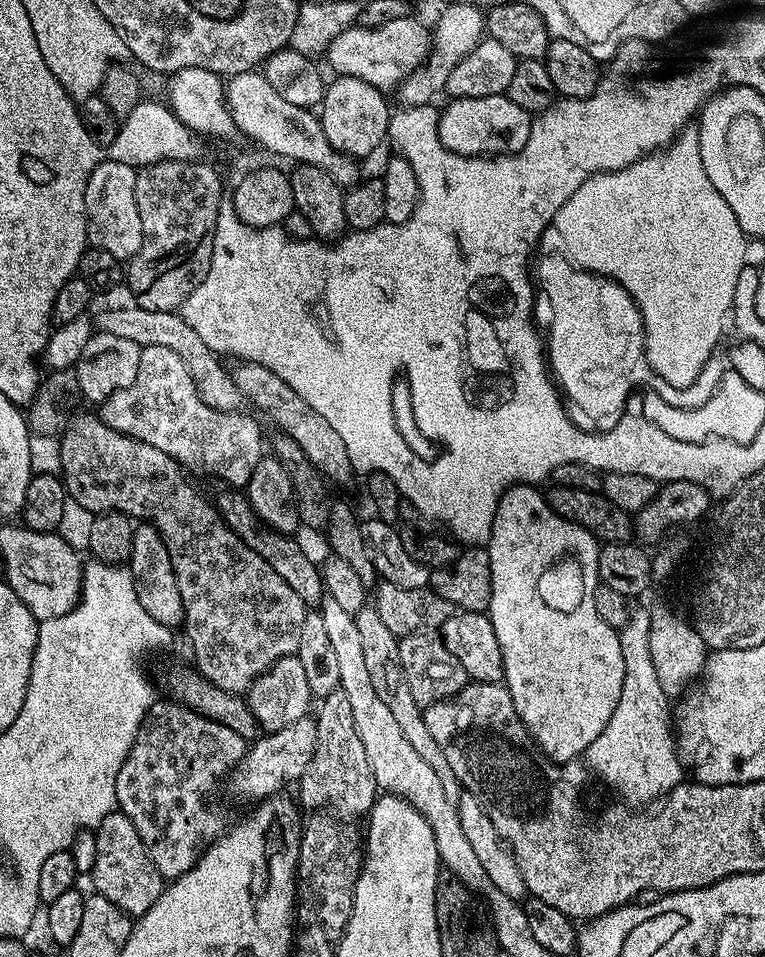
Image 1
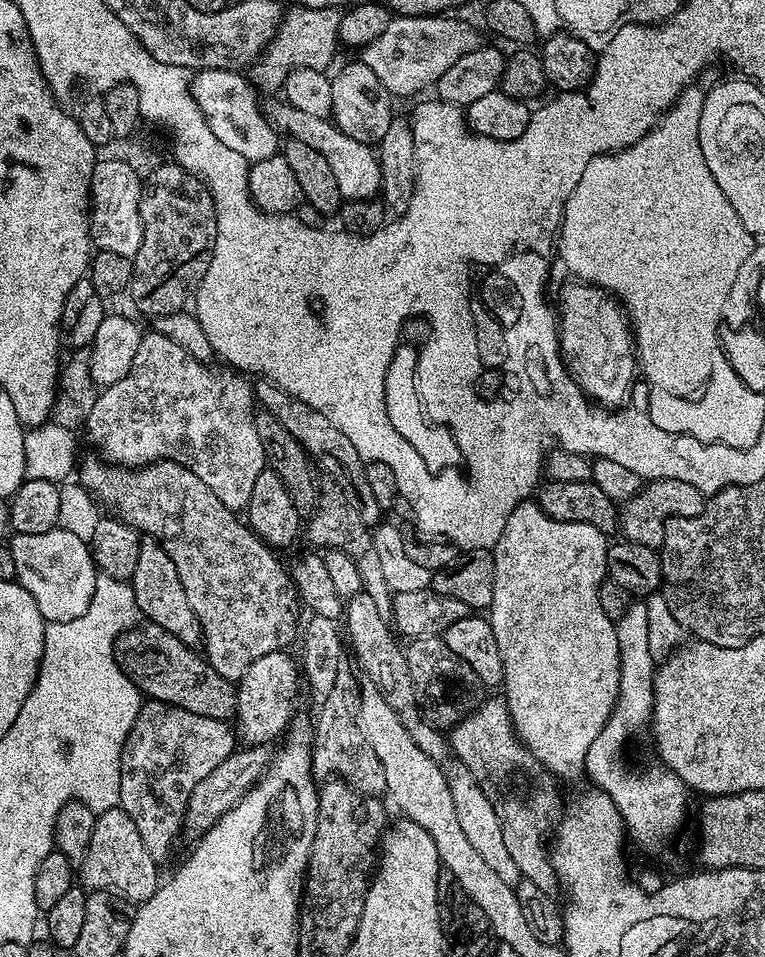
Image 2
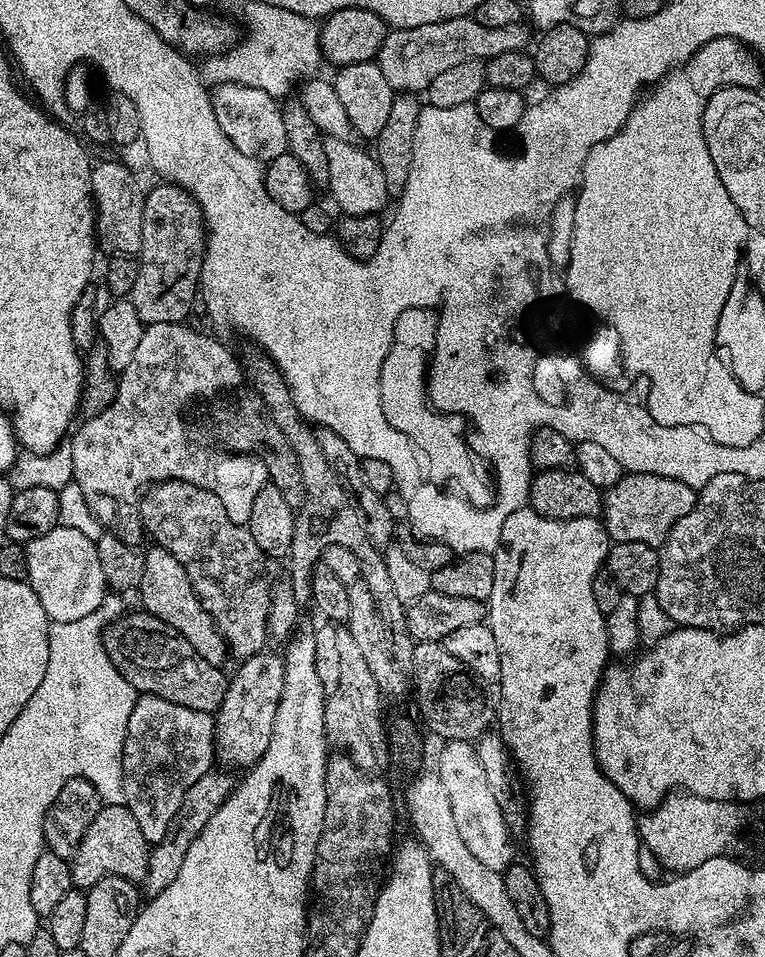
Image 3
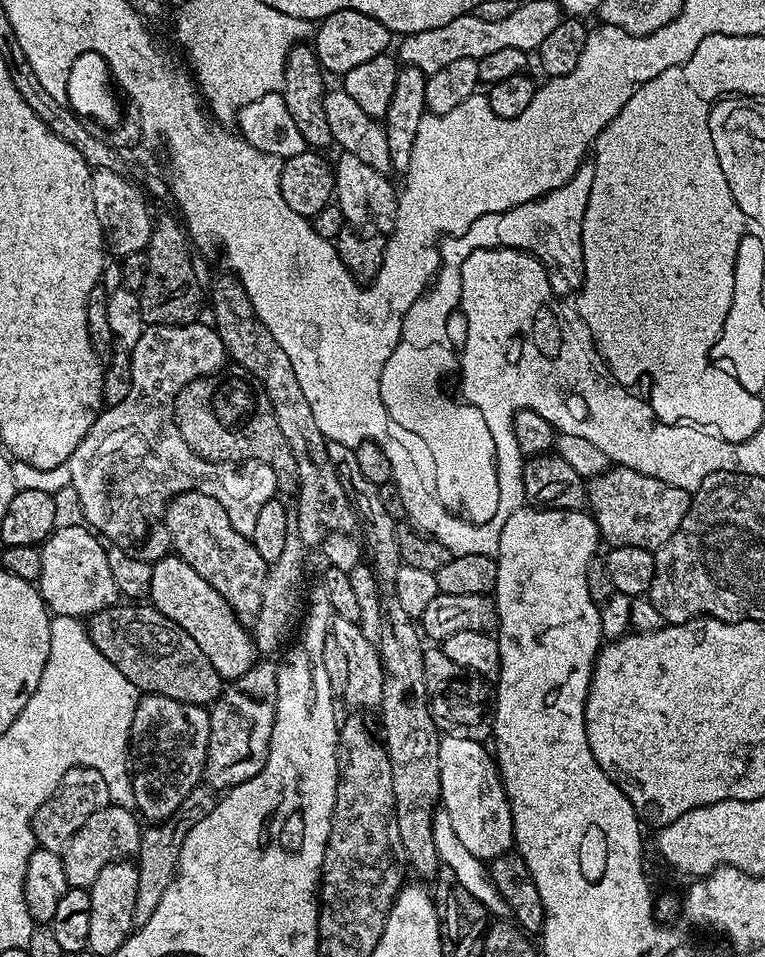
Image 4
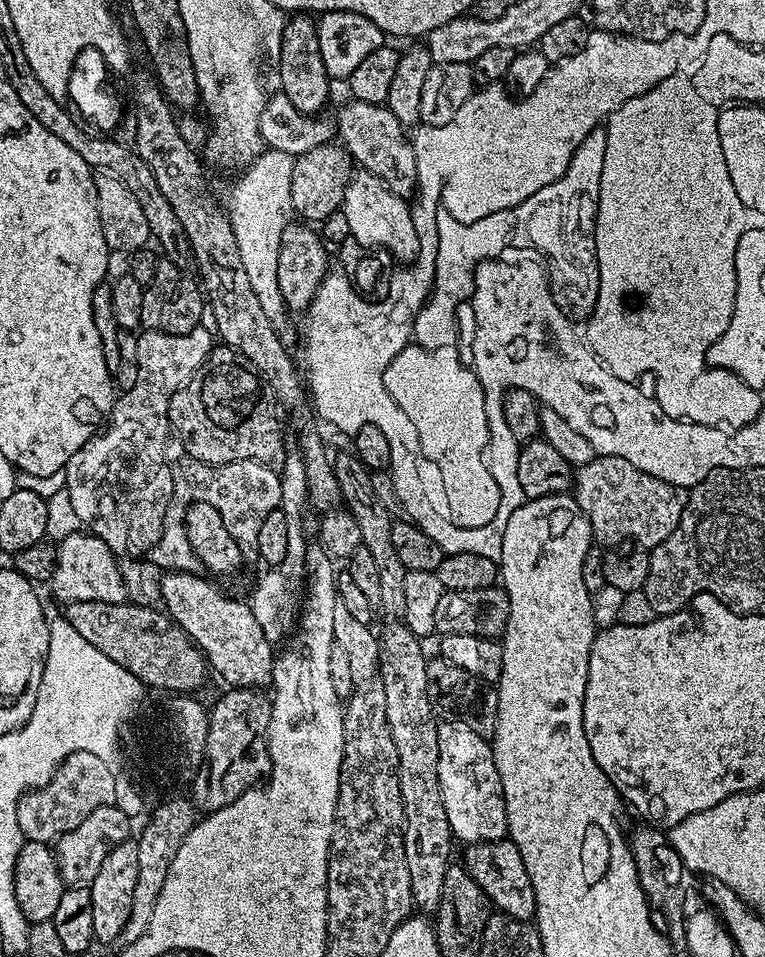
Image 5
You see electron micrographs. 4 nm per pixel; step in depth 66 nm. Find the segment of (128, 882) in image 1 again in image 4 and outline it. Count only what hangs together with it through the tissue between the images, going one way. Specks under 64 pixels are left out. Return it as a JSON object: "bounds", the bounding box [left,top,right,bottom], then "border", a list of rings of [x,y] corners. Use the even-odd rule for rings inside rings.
{"bounds":[62,806,142,889],"border":[[[109,806],[90,814],[90,818],[82,822],[78,834],[70,838],[62,853],[68,887],[89,889],[94,878],[98,878],[98,870],[102,870],[102,866],[115,860],[135,857],[136,851],[140,849],[141,831],[142,824],[135,811]]]}

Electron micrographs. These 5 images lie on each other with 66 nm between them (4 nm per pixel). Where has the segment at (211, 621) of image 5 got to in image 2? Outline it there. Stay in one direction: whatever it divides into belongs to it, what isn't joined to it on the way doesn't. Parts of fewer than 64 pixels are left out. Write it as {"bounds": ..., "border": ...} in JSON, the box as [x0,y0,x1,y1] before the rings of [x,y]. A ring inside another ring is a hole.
{"bounds":[130,538,201,646],"border":[[[151,538],[141,539],[138,546],[138,563],[130,581],[134,590],[136,605],[140,607],[140,615],[145,621],[162,626],[174,638],[183,644],[196,646],[201,643],[200,623],[190,610],[190,602],[186,602],[186,590],[182,590],[182,578],[178,578],[178,570],[174,570],[174,562],[161,548],[157,541]]]}

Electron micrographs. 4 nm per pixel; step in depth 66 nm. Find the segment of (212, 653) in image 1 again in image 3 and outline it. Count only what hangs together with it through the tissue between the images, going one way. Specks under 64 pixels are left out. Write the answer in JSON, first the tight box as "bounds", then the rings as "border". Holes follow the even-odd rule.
{"bounds":[138,480,274,658],"border":[[[161,480],[153,483],[148,491],[143,493],[142,499],[138,504],[140,514],[140,523],[143,531],[148,531],[153,536],[155,543],[171,554],[174,558],[178,558],[178,562],[182,562],[182,570],[186,570],[190,586],[194,590],[194,594],[202,602],[202,606],[210,614],[210,618],[216,623],[216,629],[224,636],[224,643],[228,645],[229,653],[236,658],[247,658],[265,651],[266,645],[269,643],[268,637],[268,616],[271,614],[272,597],[274,595],[274,579],[268,573],[268,564],[270,565],[270,557],[262,550],[258,550],[258,542],[254,542],[254,538],[250,538],[247,527],[238,522],[234,522],[228,513],[229,505],[224,497],[219,496],[217,492],[212,492],[209,488],[200,488],[197,484],[184,482],[182,480]]]}

